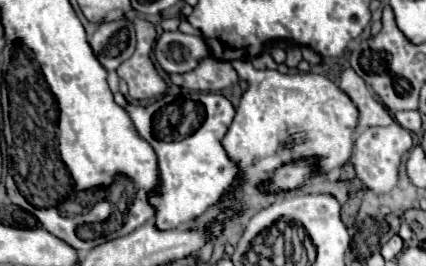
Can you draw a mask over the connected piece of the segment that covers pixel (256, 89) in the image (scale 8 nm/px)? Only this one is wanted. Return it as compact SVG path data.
M248 60L246 62L232 62L234 70L240 78L246 78L250 88L242 94L240 106L236 108L234 122L228 134L222 140L224 150L238 162L240 172L246 176L246 186L256 188L260 182L270 178L270 174L294 158L304 156L318 156L322 162L322 170L332 172L352 156L354 148L354 130L358 122L358 110L350 102L350 98L326 76L320 74L280 74L278 70L256 70Z

